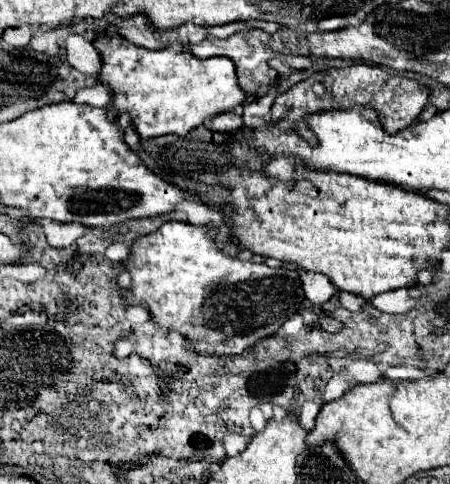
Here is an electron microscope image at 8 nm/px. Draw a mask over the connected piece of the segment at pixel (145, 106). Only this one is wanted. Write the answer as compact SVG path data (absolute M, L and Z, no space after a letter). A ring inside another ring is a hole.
M109 25L93 43L101 57L103 67L99 71L99 79L103 85L109 85L113 89L113 107L117 111L127 109L129 117L137 129L137 133L143 139L159 137L159 135L187 135L191 129L203 125L205 119L217 117L221 113L233 111L239 105L245 105L249 95L239 87L235 65L227 57L211 57L211 59L199 59L191 55L189 51L171 51L171 49L147 49L139 47L127 39L123 39L115 25Z

